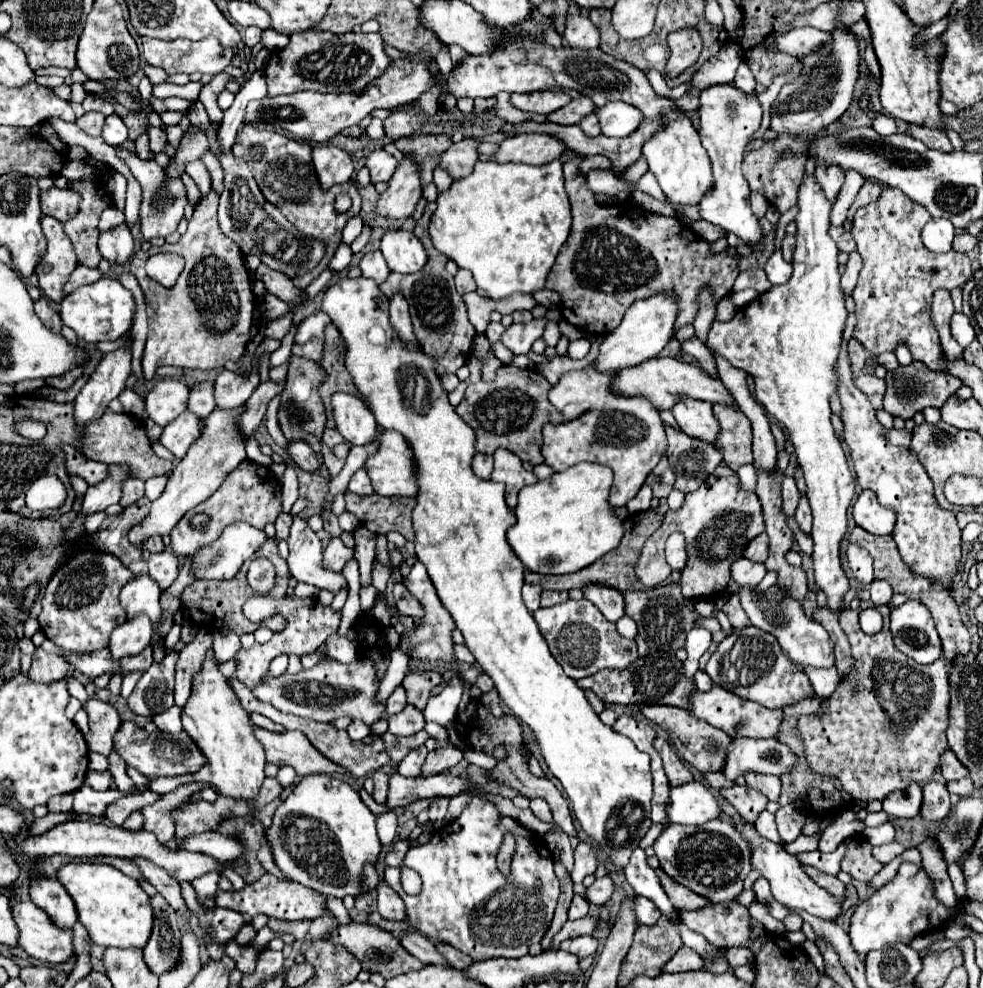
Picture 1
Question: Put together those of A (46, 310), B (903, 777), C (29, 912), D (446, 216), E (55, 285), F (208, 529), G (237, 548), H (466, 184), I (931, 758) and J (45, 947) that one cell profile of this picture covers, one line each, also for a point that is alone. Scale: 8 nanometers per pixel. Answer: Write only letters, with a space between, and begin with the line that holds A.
A
B I
C J
D H
E
F
G

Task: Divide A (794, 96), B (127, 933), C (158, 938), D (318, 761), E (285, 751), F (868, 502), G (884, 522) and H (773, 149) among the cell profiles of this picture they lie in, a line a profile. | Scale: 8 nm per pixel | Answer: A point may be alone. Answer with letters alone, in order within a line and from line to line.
A
B
C
D E
F G
H

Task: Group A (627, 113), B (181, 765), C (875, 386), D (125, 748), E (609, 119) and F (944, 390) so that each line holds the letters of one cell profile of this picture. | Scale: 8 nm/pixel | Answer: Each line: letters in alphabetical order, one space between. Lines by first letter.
A E
B D
C
F

